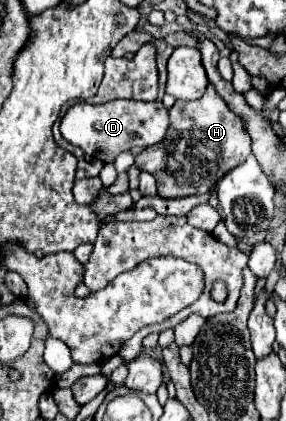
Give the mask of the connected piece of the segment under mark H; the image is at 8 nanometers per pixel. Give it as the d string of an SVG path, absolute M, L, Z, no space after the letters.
M208 84L202 98L194 102L176 100L170 110L170 126L164 140L142 150L134 164L156 178L158 196L182 198L206 194L218 180L222 180L222 176L226 176L226 172L244 164L250 154L250 136L246 136L242 122L226 108L226 102Z

